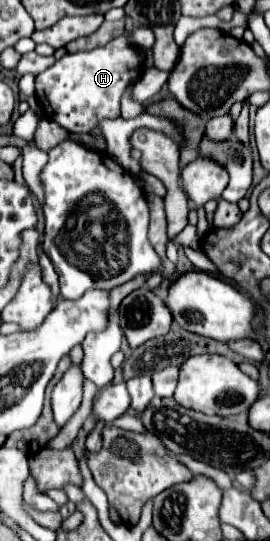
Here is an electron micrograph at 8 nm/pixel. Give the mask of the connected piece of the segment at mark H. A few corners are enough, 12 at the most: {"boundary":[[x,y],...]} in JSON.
{"boundary":[[131,31],[35,77],[47,119],[89,133],[143,73]]}

